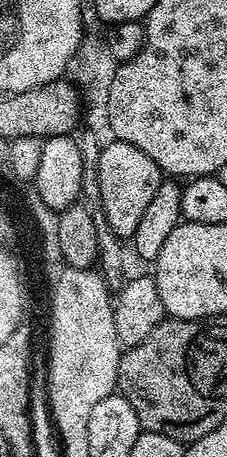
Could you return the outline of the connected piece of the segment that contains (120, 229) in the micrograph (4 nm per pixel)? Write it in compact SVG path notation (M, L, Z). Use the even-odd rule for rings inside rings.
M116 139L110 143L100 147L99 161L95 167L99 179L98 207L115 233L121 238L131 238L137 230L137 222L141 222L141 214L145 214L145 206L149 206L153 194L157 194L157 186L163 183L165 176L157 162L153 162L149 154L137 150L137 146L129 146L129 142Z

